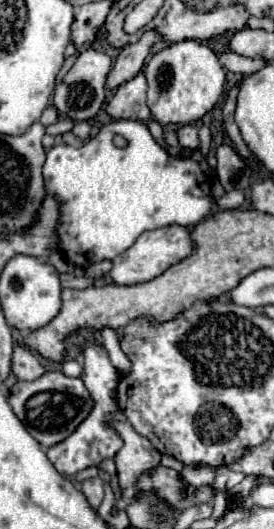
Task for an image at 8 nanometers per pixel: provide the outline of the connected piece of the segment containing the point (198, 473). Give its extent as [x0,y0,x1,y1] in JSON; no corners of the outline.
[182,466,214,496]

